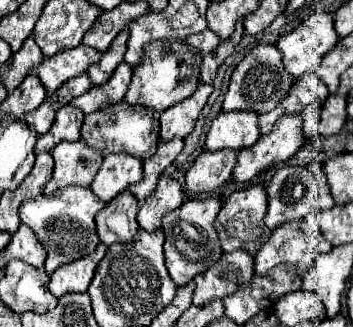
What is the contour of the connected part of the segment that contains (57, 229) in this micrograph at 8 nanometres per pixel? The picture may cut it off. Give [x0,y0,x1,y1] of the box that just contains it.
[19,187,105,275]

